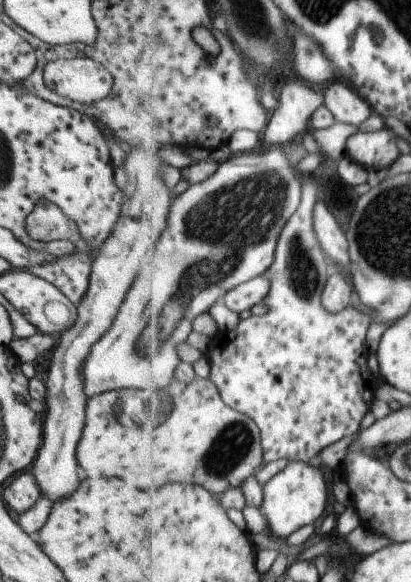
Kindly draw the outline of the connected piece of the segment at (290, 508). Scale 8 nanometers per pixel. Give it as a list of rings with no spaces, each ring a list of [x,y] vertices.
[[[296,460],[288,462],[286,469],[265,484],[262,514],[267,519],[270,534],[285,541],[300,528],[314,522],[318,523],[320,516],[324,516],[326,510],[330,508],[328,502],[330,502],[330,494],[328,494],[328,482],[324,478],[324,472],[308,461]]]

